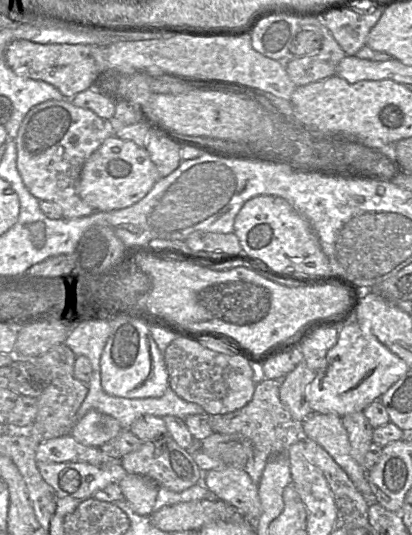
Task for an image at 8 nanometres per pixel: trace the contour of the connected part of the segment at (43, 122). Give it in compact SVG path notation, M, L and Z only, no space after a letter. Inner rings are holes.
M71 99L48 100L33 107L24 117L17 137L17 169L21 178L38 200L46 200L59 205L64 219L75 219L93 214L95 210L79 195L79 180L82 168L89 157L109 137L115 135L110 120L102 119L94 112L75 106Z

